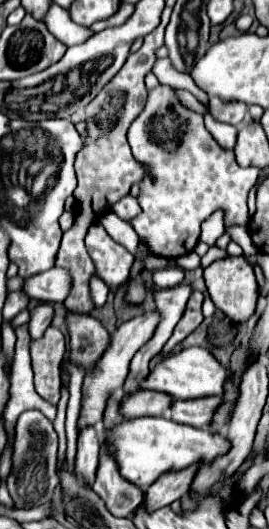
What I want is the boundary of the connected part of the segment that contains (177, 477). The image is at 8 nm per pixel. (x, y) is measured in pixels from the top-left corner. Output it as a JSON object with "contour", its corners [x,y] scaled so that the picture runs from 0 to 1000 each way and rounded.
{"contour":[[[710,879],[695,887],[606,894],[606,902],[591,902],[591,909],[576,909],[546,924],[546,943],[532,947],[524,958],[561,958],[561,966],[569,966],[569,962],[636,955],[643,947],[673,943],[680,936],[703,932],[710,913],[717,913],[732,890],[740,890],[740,883]]]}

